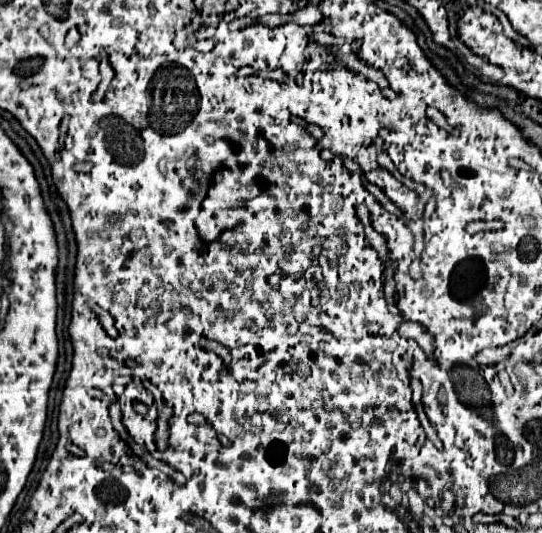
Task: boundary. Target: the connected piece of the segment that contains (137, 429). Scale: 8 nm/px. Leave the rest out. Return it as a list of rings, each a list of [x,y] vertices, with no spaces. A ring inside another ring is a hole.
[[[155,403],[151,405],[144,417],[137,417],[138,420],[131,417],[131,415],[126,410],[126,405],[128,404],[121,406],[122,423],[125,429],[137,443],[146,445],[146,448],[150,454],[157,452],[158,450],[155,444],[155,431],[157,428],[157,414]]]

